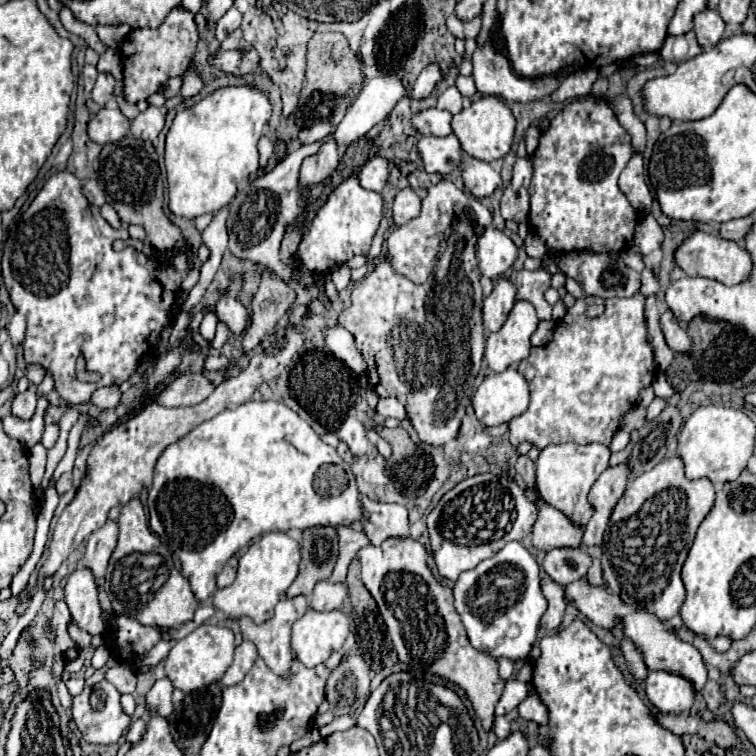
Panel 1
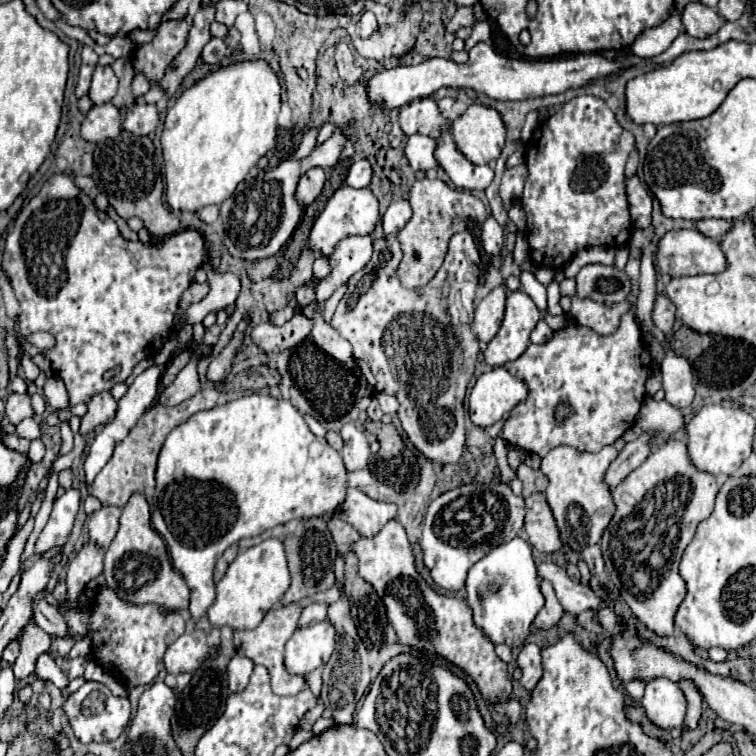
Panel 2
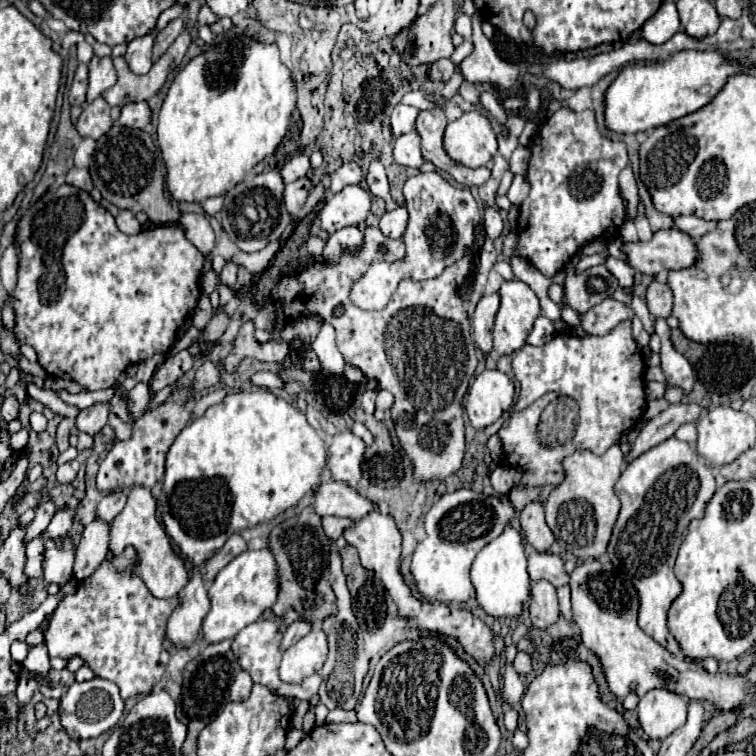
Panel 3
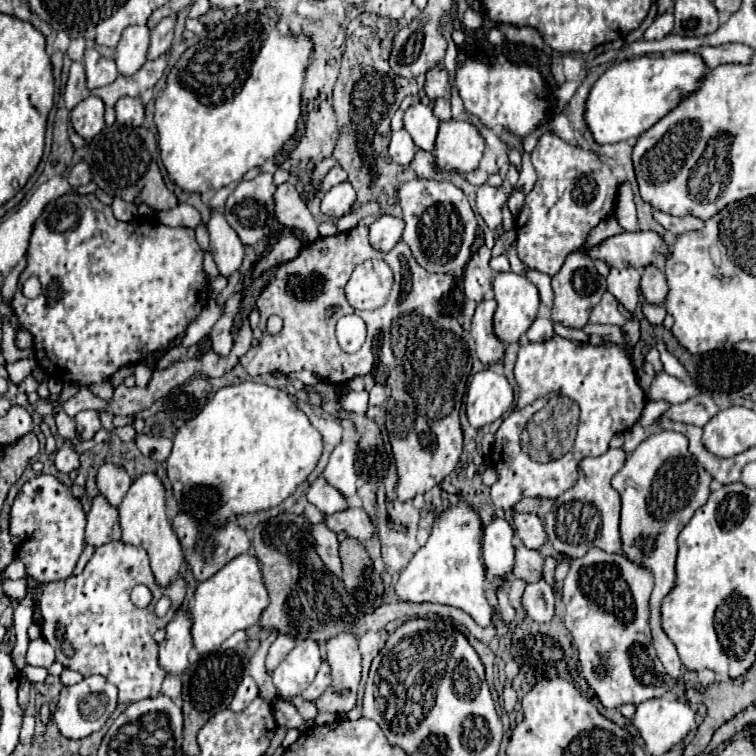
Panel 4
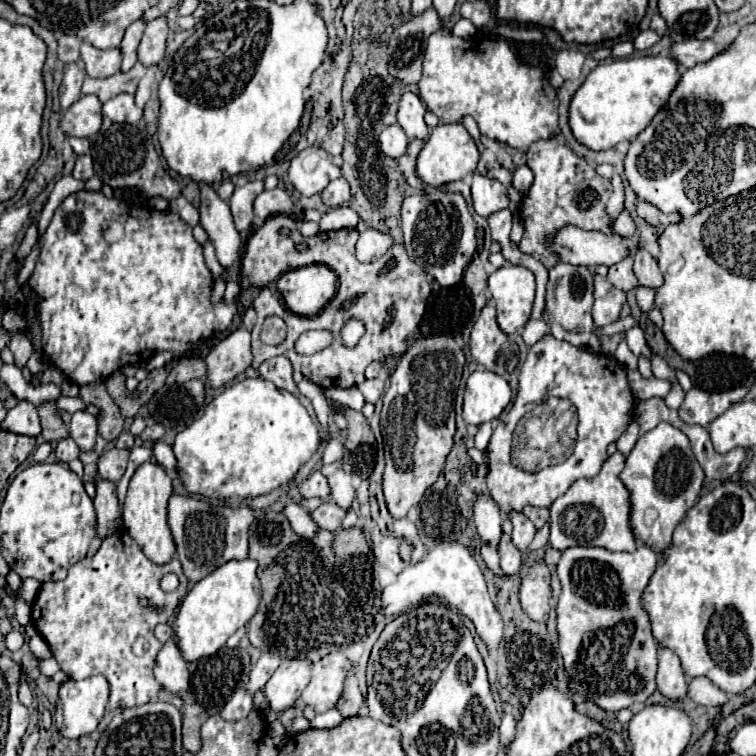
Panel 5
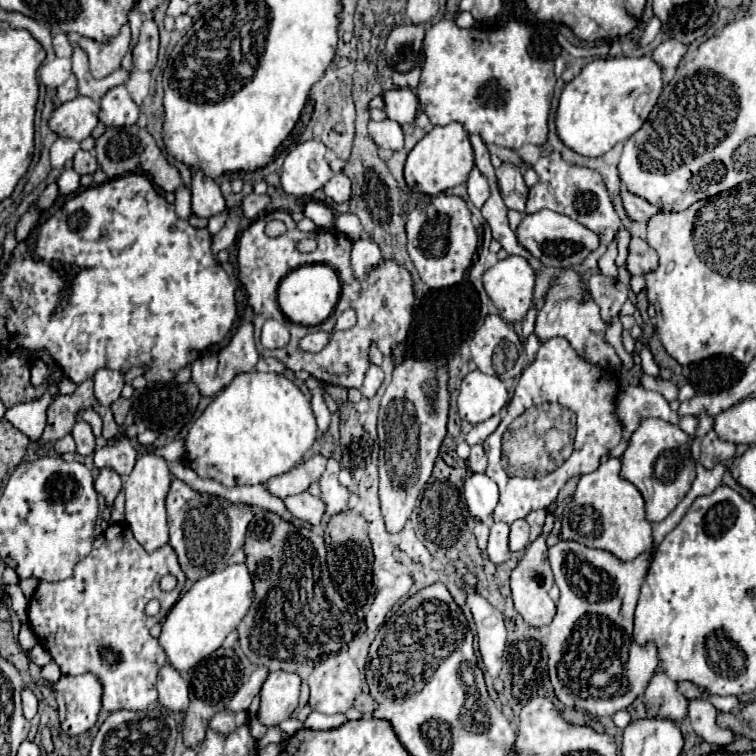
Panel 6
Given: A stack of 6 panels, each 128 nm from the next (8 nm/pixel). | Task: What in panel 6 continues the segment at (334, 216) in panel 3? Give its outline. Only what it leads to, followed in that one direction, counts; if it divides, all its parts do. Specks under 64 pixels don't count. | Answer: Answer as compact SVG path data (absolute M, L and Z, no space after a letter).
M342 172L334 174L332 180L328 180L328 184L324 186L324 194L328 198L332 198L334 202L346 202L350 198L350 180L348 180L348 176L344 176Z

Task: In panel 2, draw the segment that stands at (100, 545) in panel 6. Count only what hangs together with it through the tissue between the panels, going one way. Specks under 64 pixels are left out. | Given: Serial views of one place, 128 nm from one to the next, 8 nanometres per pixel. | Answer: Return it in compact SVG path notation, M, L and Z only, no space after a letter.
M108 586L98 588L92 610L70 608L64 612L64 620L68 624L68 636L52 636L50 654L54 658L66 656L78 640L88 638L100 666L112 672L116 680L126 688L152 684L158 672L164 670L162 656L166 648L186 630L182 612L164 612L164 608L160 608L158 604L128 604L126 600L120 600Z

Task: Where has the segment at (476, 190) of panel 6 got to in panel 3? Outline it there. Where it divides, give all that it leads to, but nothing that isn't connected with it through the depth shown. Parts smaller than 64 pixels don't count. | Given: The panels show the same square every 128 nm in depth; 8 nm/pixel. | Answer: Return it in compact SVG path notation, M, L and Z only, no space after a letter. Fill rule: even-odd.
M518 146L518 148L514 150L514 154L512 154L512 158L510 158L510 172L512 172L514 176L526 174L526 170L528 170L528 156L530 156L530 154L532 154L532 152L530 152L528 146ZM484 206L484 228L492 240L502 234L502 216L496 206Z

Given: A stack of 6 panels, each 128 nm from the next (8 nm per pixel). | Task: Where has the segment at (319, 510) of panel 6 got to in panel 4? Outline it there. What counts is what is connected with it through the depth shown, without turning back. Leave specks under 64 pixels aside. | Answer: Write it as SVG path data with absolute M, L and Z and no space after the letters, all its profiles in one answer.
M346 508L344 512L334 512L332 516L326 514L324 524L334 532L344 530L348 536L358 538L360 542L366 542L372 534L376 534L376 528L362 508Z

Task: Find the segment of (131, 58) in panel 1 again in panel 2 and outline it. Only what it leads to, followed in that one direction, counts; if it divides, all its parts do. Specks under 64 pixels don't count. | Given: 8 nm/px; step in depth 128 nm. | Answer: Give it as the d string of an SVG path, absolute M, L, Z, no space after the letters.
M168 20L158 28L156 38L150 44L142 44L132 54L132 64L136 72L144 72L150 84L156 84L168 64L176 58L176 54L184 48L190 32L190 24L186 20Z

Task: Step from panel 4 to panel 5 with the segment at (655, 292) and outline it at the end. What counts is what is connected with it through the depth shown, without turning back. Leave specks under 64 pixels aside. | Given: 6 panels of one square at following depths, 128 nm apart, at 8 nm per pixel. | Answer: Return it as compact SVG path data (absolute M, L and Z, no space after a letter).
M638 248L632 256L634 256L634 274L638 278L638 284L648 288L662 286L664 276L658 270L658 262L652 258L652 254L646 248Z

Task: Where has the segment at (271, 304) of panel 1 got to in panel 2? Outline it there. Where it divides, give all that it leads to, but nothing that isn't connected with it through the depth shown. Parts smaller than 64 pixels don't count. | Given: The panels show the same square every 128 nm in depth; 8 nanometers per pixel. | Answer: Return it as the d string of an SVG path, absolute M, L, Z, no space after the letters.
M246 320L240 322L234 340L218 354L218 358L214 358L214 360L210 362L208 372L206 372L206 378L208 378L210 382L220 382L220 380L224 380L224 378L230 374L230 370L232 370L232 360L234 360L234 356L236 356L236 352L238 352L240 342L242 342L242 334L246 334L246 324L248 324Z

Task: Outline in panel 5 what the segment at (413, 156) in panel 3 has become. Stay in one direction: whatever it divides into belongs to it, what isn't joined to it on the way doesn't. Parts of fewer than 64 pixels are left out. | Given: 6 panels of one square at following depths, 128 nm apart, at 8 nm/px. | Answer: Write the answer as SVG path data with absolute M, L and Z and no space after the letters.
M398 124L384 126L378 142L380 142L380 150L390 158L400 158L406 152L406 146L408 146L408 138Z

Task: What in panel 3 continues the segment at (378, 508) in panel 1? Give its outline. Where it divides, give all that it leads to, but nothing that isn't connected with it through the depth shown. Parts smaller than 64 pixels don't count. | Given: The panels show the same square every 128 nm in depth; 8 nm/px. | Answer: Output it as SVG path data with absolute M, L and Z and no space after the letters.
M322 482L314 494L314 510L318 516L340 516L360 520L374 506L344 482Z

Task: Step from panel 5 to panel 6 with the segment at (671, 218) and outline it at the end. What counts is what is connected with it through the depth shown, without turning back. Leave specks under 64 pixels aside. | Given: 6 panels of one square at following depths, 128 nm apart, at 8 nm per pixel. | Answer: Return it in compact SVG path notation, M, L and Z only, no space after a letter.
M624 186L620 188L620 198L622 198L622 206L624 206L628 218L634 222L646 222L650 216L654 216L658 212L656 206L652 206L646 200L630 194Z

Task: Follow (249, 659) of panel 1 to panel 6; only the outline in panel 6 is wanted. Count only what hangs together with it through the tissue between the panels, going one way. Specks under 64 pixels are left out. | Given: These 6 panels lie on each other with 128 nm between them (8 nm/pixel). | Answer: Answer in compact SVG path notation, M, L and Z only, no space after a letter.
M218 712L212 720L210 720L210 728L222 736L232 734L236 728L240 728L240 724L246 722L246 712L238 712L238 714L228 714L228 712Z

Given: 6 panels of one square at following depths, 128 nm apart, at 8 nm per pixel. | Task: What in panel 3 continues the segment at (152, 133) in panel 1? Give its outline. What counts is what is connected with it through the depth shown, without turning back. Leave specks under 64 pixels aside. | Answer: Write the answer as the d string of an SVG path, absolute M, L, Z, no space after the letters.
M132 102L122 106L120 124L128 128L144 128L150 122L150 108L146 102Z

